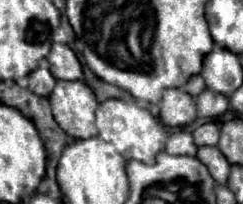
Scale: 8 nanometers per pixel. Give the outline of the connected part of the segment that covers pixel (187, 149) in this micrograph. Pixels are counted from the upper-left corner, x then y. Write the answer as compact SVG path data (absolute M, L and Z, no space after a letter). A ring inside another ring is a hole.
M185 130L173 132L167 140L167 148L165 152L169 154L187 154L187 156L195 156L197 154L197 146L193 142L193 136Z

